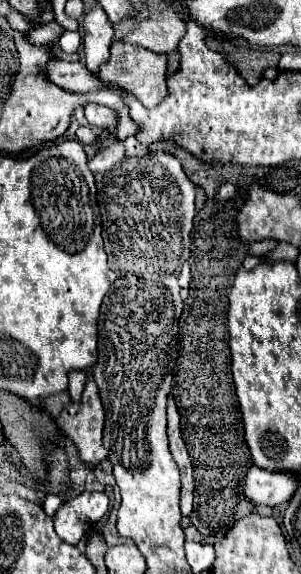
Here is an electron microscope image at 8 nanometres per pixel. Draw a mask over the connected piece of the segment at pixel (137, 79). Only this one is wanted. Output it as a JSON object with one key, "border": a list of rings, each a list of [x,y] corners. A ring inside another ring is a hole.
{"border":[[[115,41],[111,45],[109,61],[103,63],[99,69],[99,79],[107,85],[125,89],[135,99],[139,99],[143,103],[143,107],[153,109],[155,105],[159,105],[159,101],[165,97],[165,91],[167,91],[165,71],[167,71],[167,55],[157,55],[157,53],[151,53],[143,47],[139,47],[139,45]]]}

